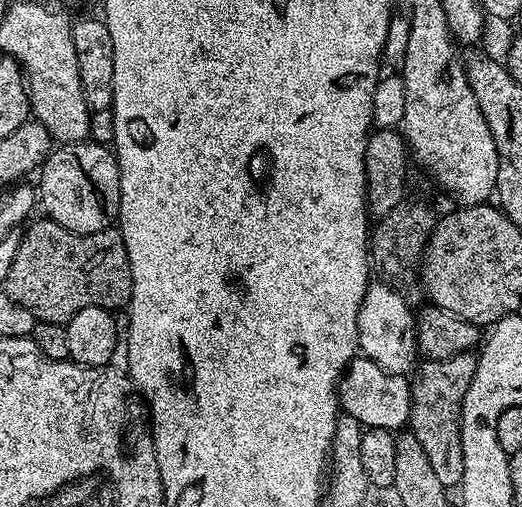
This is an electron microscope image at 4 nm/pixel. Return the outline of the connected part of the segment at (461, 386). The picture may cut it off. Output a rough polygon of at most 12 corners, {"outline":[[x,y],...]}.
{"outline":[[475,353],[425,361],[410,426],[445,488],[464,465],[460,405]]}

